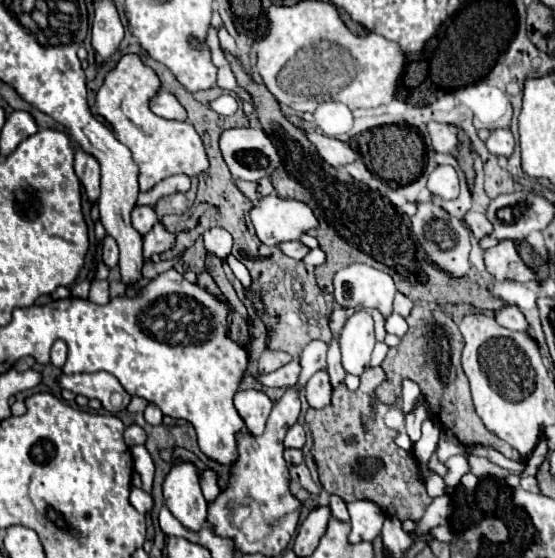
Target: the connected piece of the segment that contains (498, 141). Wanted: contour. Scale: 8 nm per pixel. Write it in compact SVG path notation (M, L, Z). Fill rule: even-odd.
M498 128L498 130L490 132L486 146L496 156L510 156L514 150L514 136L512 136L510 128Z

